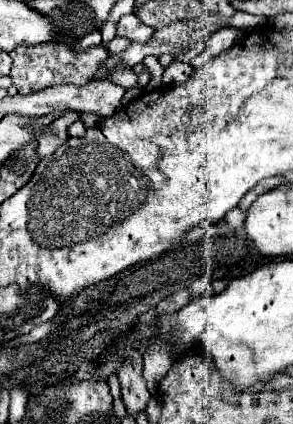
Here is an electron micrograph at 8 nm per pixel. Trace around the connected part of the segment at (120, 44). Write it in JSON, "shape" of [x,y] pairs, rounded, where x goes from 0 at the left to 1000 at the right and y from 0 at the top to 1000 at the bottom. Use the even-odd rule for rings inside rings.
{"shape":[[[392,87],[392,92],[386,92],[386,97],[372,97],[365,106],[352,101],[352,111],[358,111],[372,125],[420,125],[440,106],[447,106],[447,97],[440,97],[440,92],[427,92],[427,87]]]}

